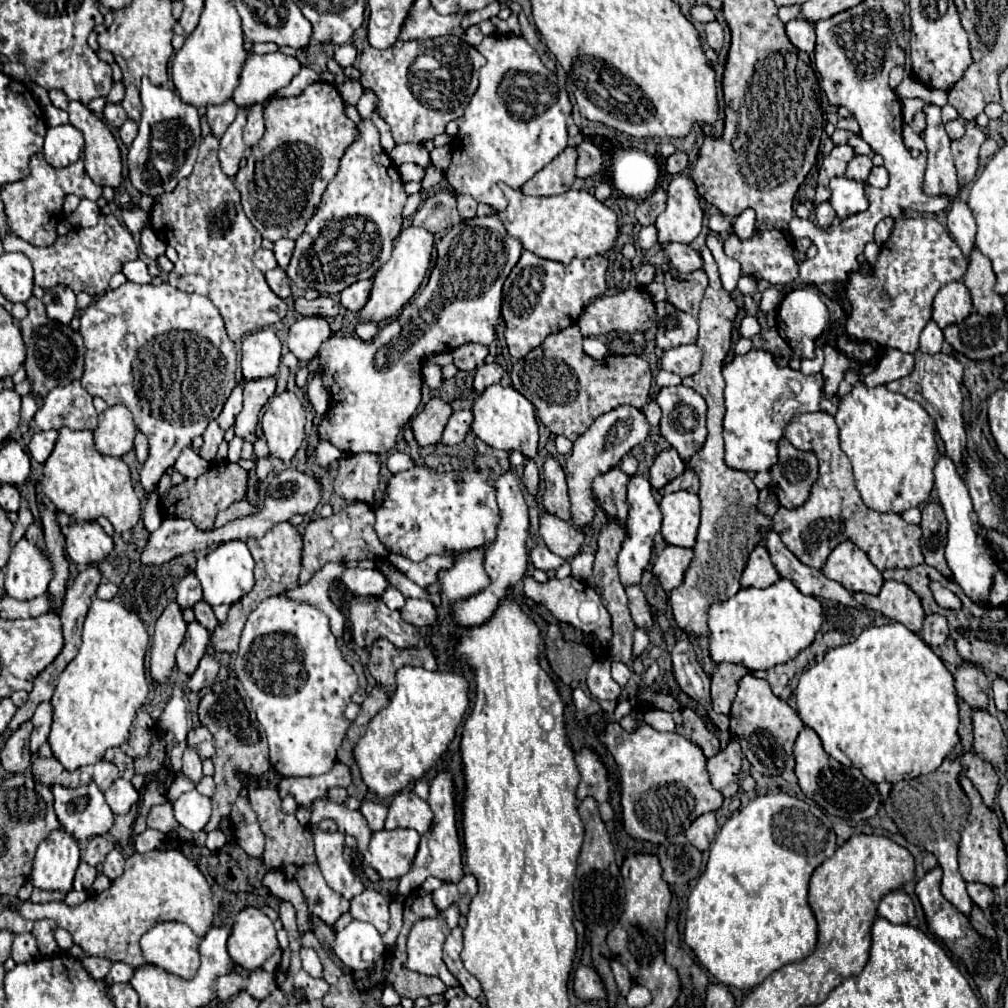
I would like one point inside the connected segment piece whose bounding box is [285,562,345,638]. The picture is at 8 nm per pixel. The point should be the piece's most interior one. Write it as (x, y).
(316, 591)

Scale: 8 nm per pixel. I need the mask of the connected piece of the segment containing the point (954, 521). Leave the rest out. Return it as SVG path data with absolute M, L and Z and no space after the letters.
M939 454L937 464L935 464L935 490L939 494L939 502L947 514L949 522L949 536L947 536L947 548L945 548L945 558L947 564L953 572L953 580L963 588L963 592L977 604L989 604L989 588L993 582L995 572L999 566L993 562L993 556L987 548L983 528L977 520L977 514L973 510L967 486L957 472L955 462L947 454Z

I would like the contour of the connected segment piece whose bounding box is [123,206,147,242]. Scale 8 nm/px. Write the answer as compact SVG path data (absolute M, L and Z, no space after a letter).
M133 206L133 210L123 210L123 222L131 230L131 234L137 242L139 242L139 232L141 232L145 220L147 220L147 214L143 210L139 210L137 206Z

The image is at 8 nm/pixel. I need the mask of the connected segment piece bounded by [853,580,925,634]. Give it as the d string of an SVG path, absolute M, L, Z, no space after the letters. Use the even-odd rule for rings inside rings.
M889 580L883 584L883 588L877 596L863 594L863 592L857 592L853 596L865 608L881 612L883 616L905 624L909 630L913 630L917 634L921 632L925 614L921 608L921 600L917 598L917 594L913 594L913 590L909 590L909 586Z

